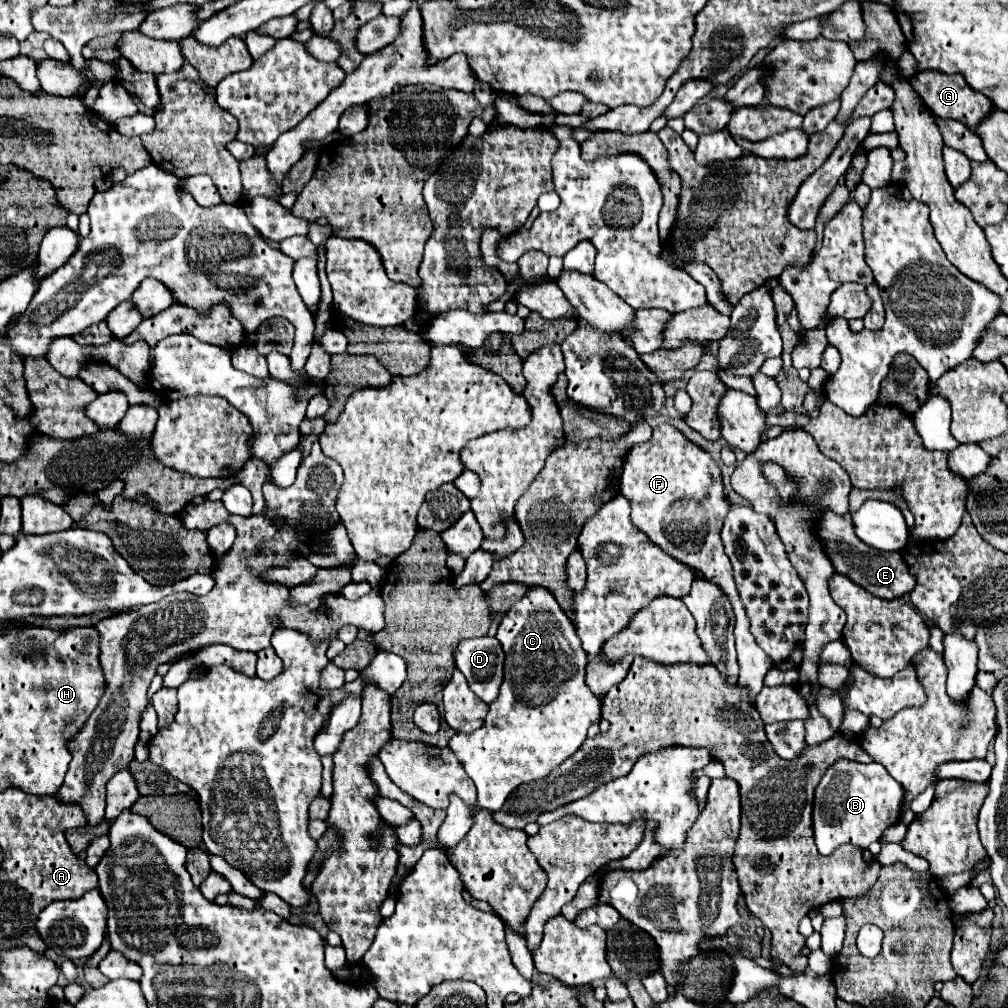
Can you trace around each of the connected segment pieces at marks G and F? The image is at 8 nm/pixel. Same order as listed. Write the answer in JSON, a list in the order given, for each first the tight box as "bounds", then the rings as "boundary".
[{"bounds":[910,70,992,126],"boundary":[[[926,70],[926,72],[914,74],[914,76],[910,78],[910,84],[912,84],[912,88],[922,96],[924,104],[926,104],[938,118],[950,118],[950,120],[958,120],[958,122],[962,122],[962,124],[966,124],[966,126],[978,126],[980,120],[986,116],[986,112],[990,112],[990,108],[992,108],[992,102],[990,102],[986,96],[974,92],[974,90],[966,84],[964,76],[960,76],[960,74],[940,74],[940,72],[930,72],[930,70]]]},{"bounds":[622,424,770,704],"boundary":[[[660,424],[654,428],[652,438],[644,444],[636,444],[626,454],[626,464],[622,472],[622,494],[632,506],[632,524],[642,530],[656,546],[660,546],[672,558],[692,566],[702,572],[706,580],[716,584],[724,596],[728,596],[734,610],[734,636],[740,662],[738,686],[748,690],[750,704],[756,704],[756,696],[762,690],[766,672],[770,670],[770,660],[750,634],[750,620],[746,616],[744,604],[734,584],[730,558],[724,554],[724,544],[720,538],[722,522],[730,510],[724,494],[722,472],[714,458],[684,438],[680,430],[670,424]]]}]

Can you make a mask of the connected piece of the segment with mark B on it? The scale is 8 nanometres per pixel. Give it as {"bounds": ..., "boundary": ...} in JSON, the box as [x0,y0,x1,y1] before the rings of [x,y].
{"bounds":[814,760,904,854],"boundary":[[[838,760],[834,766],[826,770],[822,776],[816,798],[814,798],[814,838],[820,854],[832,854],[840,844],[854,844],[860,848],[868,848],[872,842],[878,842],[884,830],[900,820],[900,808],[904,800],[904,788],[900,782],[890,778],[890,774],[882,768],[882,764],[858,764],[848,760]]]}

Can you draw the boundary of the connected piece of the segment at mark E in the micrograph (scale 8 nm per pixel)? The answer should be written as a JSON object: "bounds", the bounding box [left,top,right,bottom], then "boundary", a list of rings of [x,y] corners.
{"bounds":[818,512,916,600],"boundary":[[[824,512],[822,522],[818,526],[818,536],[826,548],[826,554],[830,556],[830,560],[834,564],[834,570],[848,576],[862,588],[870,590],[870,594],[884,598],[884,600],[894,600],[894,598],[900,598],[914,590],[916,578],[912,576],[910,568],[902,560],[900,552],[878,552],[878,550],[862,544],[858,540],[858,536],[854,536],[854,526],[850,524],[848,518],[834,516],[834,512]]]}

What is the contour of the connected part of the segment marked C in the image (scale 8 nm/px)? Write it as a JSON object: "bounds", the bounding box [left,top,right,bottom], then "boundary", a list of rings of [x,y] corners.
{"bounds":[438,586,600,848],"boundary":[[[530,586],[526,596],[502,618],[496,636],[506,654],[500,694],[490,704],[482,728],[450,740],[452,752],[478,788],[478,800],[470,808],[459,797],[450,796],[446,820],[438,832],[444,848],[454,848],[468,834],[474,812],[496,812],[518,784],[540,780],[570,758],[586,740],[588,726],[600,720],[600,700],[584,682],[586,652],[550,590]]]}

